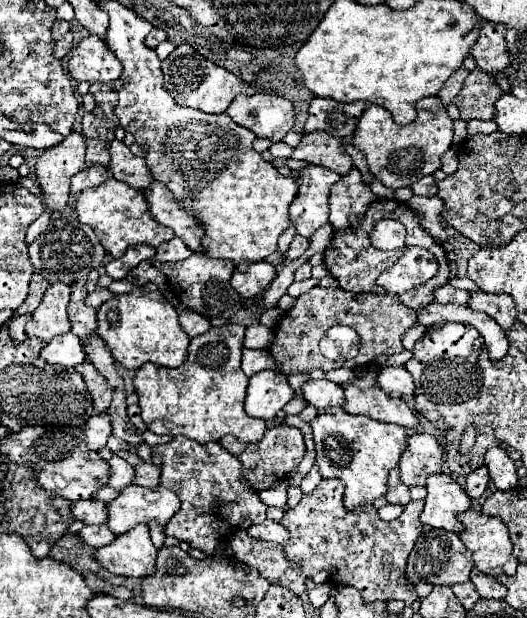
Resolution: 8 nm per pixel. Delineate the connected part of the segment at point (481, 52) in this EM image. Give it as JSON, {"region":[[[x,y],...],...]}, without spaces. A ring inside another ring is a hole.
{"region":[[[478,18],[476,24],[480,28],[480,36],[470,48],[470,56],[476,60],[476,68],[490,76],[506,70],[510,66],[510,58],[504,40],[504,26],[484,18]]]}

